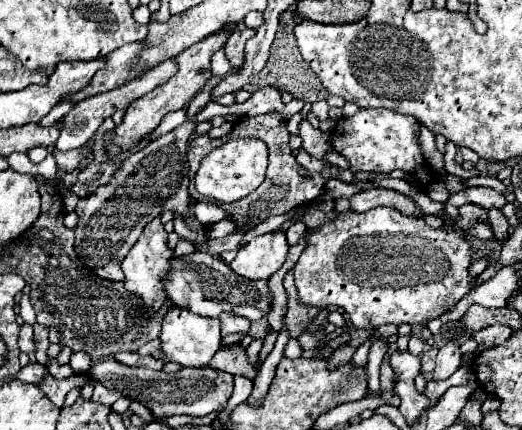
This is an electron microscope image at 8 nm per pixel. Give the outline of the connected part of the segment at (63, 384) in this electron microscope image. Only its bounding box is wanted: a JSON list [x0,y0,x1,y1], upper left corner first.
[37,375,91,408]

